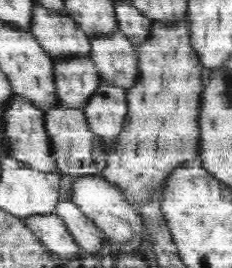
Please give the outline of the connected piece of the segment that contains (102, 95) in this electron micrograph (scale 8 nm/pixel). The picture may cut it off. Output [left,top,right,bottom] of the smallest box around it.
[83,82,129,142]

